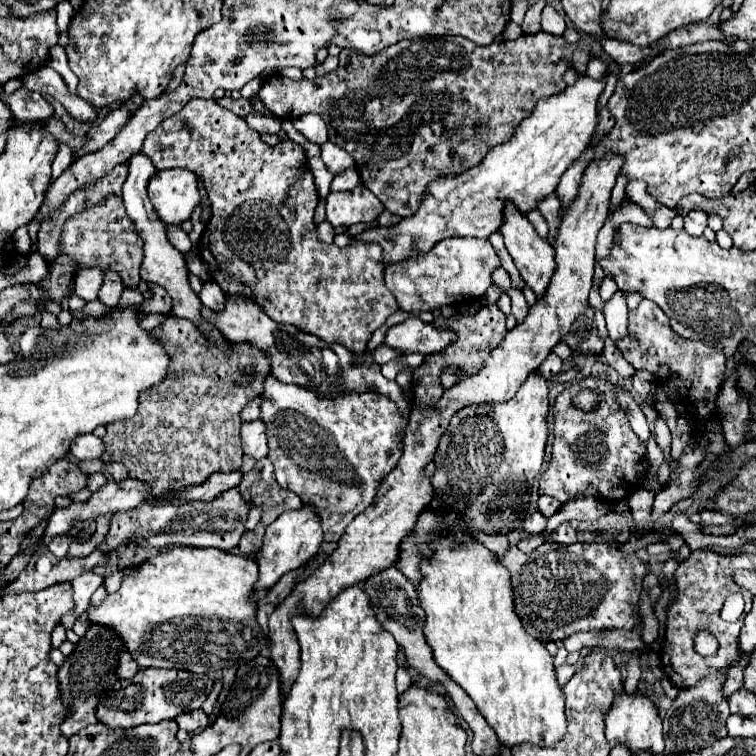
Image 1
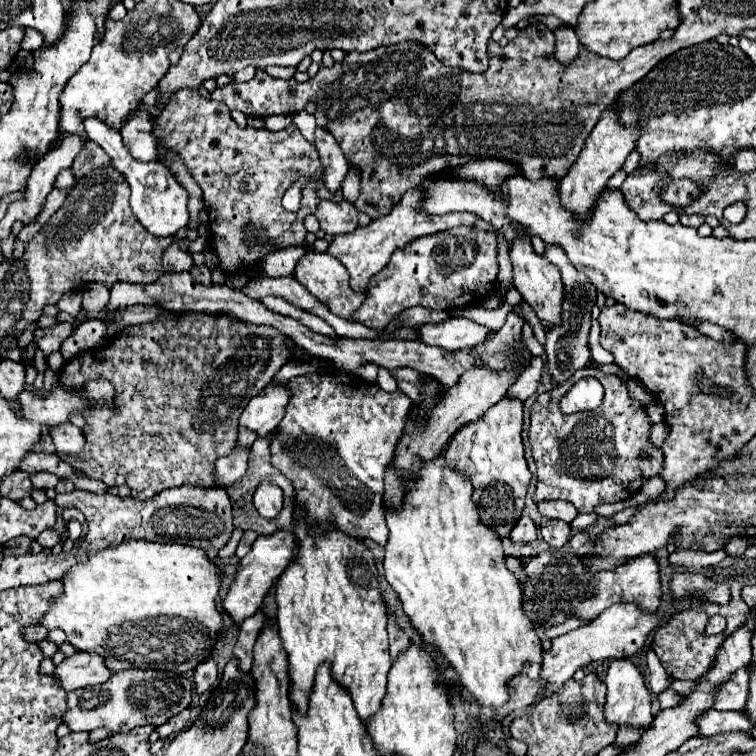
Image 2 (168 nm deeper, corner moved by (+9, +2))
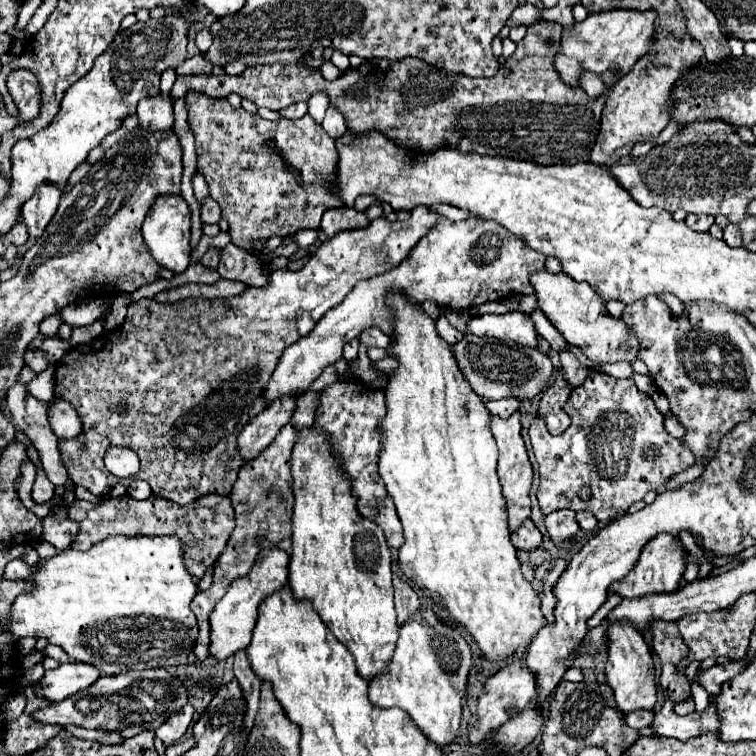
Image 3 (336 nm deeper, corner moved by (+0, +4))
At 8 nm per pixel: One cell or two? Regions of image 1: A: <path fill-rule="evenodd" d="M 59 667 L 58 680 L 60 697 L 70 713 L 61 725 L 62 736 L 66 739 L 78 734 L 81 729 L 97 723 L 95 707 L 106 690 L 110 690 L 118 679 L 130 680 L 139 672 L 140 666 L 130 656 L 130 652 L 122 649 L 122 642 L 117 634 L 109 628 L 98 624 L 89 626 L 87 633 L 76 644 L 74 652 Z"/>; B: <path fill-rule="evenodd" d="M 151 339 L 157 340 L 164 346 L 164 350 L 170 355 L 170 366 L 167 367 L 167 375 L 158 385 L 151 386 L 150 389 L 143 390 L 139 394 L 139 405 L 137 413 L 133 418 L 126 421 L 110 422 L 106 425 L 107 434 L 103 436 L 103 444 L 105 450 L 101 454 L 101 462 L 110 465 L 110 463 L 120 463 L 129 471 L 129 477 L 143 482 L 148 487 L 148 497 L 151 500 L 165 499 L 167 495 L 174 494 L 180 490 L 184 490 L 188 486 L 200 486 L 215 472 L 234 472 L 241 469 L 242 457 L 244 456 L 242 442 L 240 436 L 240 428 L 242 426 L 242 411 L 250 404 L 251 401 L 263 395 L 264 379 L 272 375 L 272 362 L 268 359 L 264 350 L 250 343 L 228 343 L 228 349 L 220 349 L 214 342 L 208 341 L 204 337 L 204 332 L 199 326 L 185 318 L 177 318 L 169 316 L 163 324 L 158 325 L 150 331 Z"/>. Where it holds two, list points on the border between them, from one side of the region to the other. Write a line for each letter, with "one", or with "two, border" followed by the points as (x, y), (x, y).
A: two, border (123, 650), (117, 656), (115, 675), (118, 678)
B: one

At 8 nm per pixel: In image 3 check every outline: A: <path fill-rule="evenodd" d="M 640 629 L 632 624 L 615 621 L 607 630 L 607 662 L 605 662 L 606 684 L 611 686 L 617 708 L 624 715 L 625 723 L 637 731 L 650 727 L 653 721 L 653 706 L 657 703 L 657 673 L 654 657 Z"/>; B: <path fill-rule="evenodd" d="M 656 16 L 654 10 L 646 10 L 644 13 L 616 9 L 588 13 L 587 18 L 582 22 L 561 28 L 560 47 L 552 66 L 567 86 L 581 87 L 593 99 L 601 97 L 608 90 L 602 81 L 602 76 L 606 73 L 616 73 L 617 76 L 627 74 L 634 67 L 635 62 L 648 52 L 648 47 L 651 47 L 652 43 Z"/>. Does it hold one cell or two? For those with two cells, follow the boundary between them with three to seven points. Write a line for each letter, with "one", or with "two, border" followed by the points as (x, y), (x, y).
A: two, border (651, 711), (649, 709), (635, 709), (623, 714)
B: two, border (601, 76), (593, 71), (586, 70), (578, 78), (580, 86)

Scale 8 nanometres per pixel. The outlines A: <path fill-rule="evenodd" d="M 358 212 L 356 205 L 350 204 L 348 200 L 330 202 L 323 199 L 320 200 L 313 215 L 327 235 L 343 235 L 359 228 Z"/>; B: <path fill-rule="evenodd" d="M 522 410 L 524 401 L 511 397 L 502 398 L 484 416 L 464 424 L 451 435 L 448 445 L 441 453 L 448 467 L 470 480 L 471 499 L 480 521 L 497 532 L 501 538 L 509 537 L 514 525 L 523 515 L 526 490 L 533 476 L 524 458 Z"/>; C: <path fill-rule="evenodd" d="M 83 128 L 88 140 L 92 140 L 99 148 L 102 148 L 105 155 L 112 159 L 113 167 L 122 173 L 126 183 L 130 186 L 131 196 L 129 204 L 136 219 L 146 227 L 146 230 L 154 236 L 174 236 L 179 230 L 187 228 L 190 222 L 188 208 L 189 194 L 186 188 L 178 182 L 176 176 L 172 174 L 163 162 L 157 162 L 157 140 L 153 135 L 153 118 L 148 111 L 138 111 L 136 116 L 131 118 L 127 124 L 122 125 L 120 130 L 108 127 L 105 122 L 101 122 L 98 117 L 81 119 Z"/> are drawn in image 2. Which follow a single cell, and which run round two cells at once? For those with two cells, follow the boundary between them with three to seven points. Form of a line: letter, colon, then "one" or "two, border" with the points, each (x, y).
A: one
B: one
C: two, border (119, 130), (126, 151), (134, 159), (139, 162), (155, 161)

